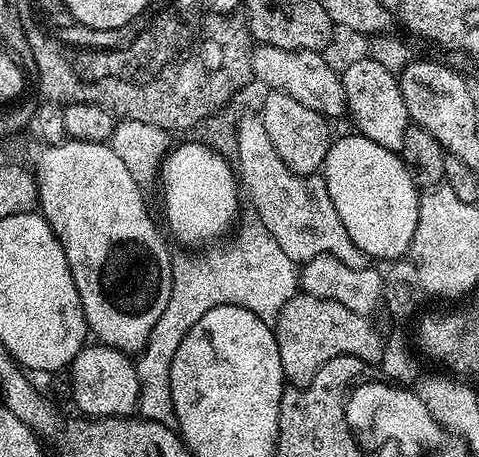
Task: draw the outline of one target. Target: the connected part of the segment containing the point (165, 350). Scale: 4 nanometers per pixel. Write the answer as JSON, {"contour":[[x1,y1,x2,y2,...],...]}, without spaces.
{"contour":[[261,235,249,239,248,250,242,247,232,249,235,254,232,261,240,261,240,265,232,265,228,255,220,256,220,261,209,261,206,255,200,255,197,261,177,264,173,268,170,303,166,303,166,311,162,311,158,323,154,323,143,349,134,361,140,384,136,407,145,421,175,426,174,399,170,395,170,367,182,339,186,339,186,331,190,331,190,327,194,327,194,323,198,323,206,311,219,305,241,305,254,311,254,315,275,319,288,300,297,296,298,265,292,262,291,255,283,247,281,242]]}

